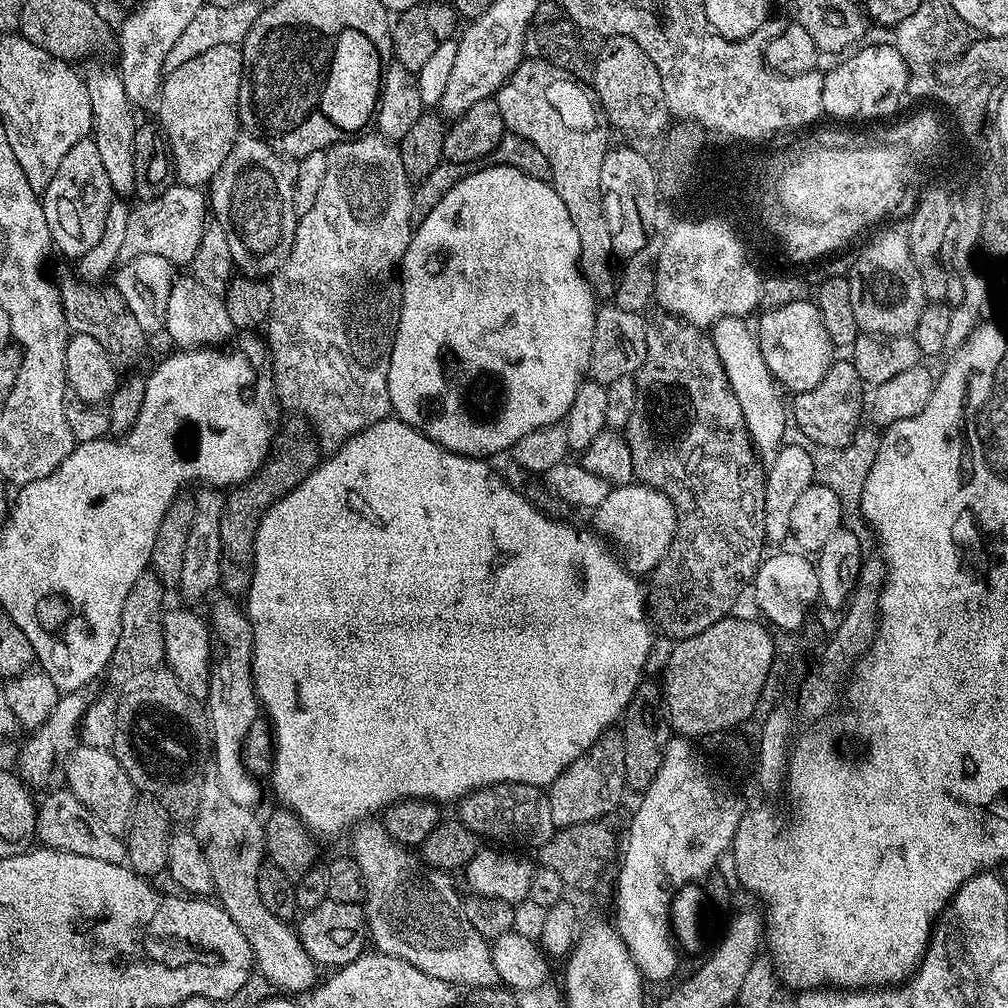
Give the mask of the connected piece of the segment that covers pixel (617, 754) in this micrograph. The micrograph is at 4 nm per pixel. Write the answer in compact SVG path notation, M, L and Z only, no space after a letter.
M609 730L583 752L547 789L550 818L557 830L579 823L603 821L620 804L626 793L626 746L619 731Z

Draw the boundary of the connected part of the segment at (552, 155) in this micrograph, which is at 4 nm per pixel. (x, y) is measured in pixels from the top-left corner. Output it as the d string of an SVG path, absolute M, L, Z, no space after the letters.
M535 59L521 60L494 99L498 102L498 110L502 110L505 129L511 135L534 142L534 146L542 150L546 162L550 162L552 189L562 198L580 239L580 272L592 289L593 297L608 302L616 295L618 279L614 268L612 272L614 257L602 194L602 162L610 147L610 125L595 91L587 83L546 59Z

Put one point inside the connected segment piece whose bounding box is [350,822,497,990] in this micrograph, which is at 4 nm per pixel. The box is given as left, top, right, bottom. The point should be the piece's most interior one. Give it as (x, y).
(413, 917)

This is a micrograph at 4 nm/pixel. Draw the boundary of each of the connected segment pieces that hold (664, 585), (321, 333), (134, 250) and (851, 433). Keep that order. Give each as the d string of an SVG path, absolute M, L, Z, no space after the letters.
M663 310L656 311L654 316L648 316L644 321L646 330L646 358L642 362L640 371L636 373L636 401L634 411L630 414L630 422L622 429L624 440L630 446L630 458L634 458L634 477L647 488L658 490L670 498L670 502L676 511L676 533L670 542L670 550L658 562L658 566L652 569L650 579L646 584L646 611L654 625L655 631L664 636L669 636L669 641L675 642L694 638L694 634L702 634L702 630L710 630L714 622L725 620L733 615L736 599L745 595L746 589L756 577L758 566L766 555L766 510L764 509L764 479L765 469L756 455L756 449L752 446L752 439L746 430L746 422L742 418L742 406L738 406L738 398L734 398L734 390L730 390L730 382L726 378L726 372L722 362L718 358L718 352L714 350L712 340L701 329L687 320Z
M361 134L354 140L335 144L332 148L327 149L326 174L322 186L318 189L314 206L304 216L297 219L296 237L292 243L290 254L284 259L284 265L276 269L270 280L272 301L266 325L266 333L268 332L266 343L272 361L272 377L276 383L276 394L280 397L280 407L287 411L289 408L289 413L305 416L308 423L312 425L317 440L320 441L321 449L328 454L335 452L354 434L374 426L374 422L387 420L393 415L388 375L390 374L390 354L394 350L396 331L400 325L400 307L404 301L404 295L400 293L398 269L410 246L414 231L414 225L410 222L413 185L406 174L406 166L402 166L399 147L385 136L368 135Z
M176 182L170 190L166 190L166 194L162 194L162 198L145 200L135 206L137 208L133 207L128 213L120 260L156 254L158 258L166 258L173 266L191 265L194 250L198 250L198 242L202 242L202 234L210 216L210 205L205 193L201 189Z
M833 359L826 378L814 386L814 390L795 393L790 400L790 420L810 442L823 448L845 448L858 434L860 415L866 412L866 386L858 378L851 359Z

